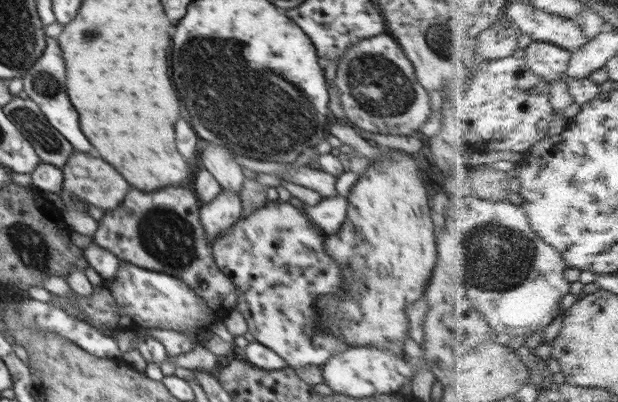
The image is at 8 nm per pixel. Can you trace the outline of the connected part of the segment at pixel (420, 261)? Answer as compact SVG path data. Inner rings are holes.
M390 150L392 154L384 154L382 153L376 161L371 162L370 166L363 173L363 176L360 176L356 181L356 184L352 187L347 196L348 201L348 209L346 214L346 219L344 223L340 226L340 229L336 231L336 233L332 235L328 235L328 239L326 239L326 253L330 254L338 264L340 264L340 268L342 268L342 277L346 278L346 281L341 281L341 285L343 285L344 292L341 292L340 295L330 298L326 297L320 300L317 307L317 317L319 317L319 325L316 327L316 330L319 329L330 329L333 332L335 337L341 339L341 341L345 342L347 347L380 347L381 349L388 349L393 353L404 354L403 351L403 340L406 336L409 336L409 324L405 315L405 308L414 301L423 298L423 294L425 291L425 287L429 283L430 273L432 271L432 267L434 267L434 263L438 261L438 245L436 238L436 227L431 218L431 206L428 205L428 197L430 194L428 193L428 189L424 186L424 180L422 180L422 173L420 171L420 167L418 164L418 157L413 154L409 154L407 152L403 152L402 150ZM370 269L374 269L374 271L378 271L380 273L379 276L371 276Z

